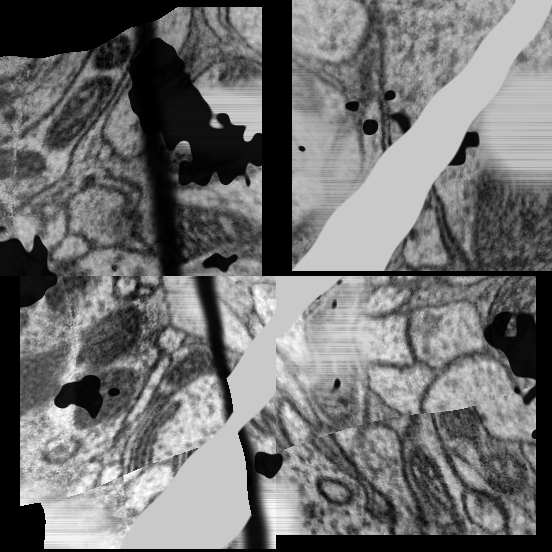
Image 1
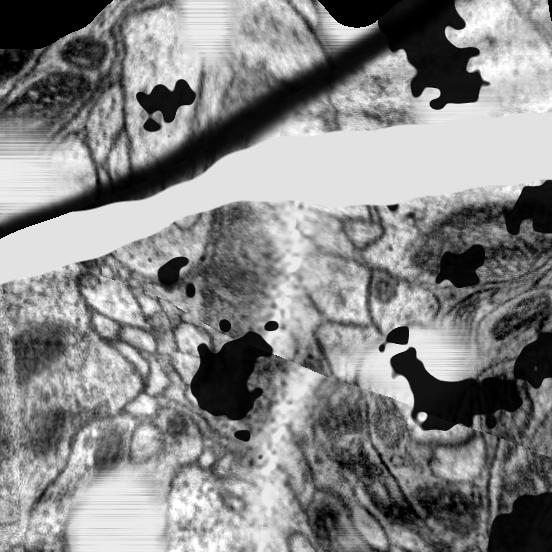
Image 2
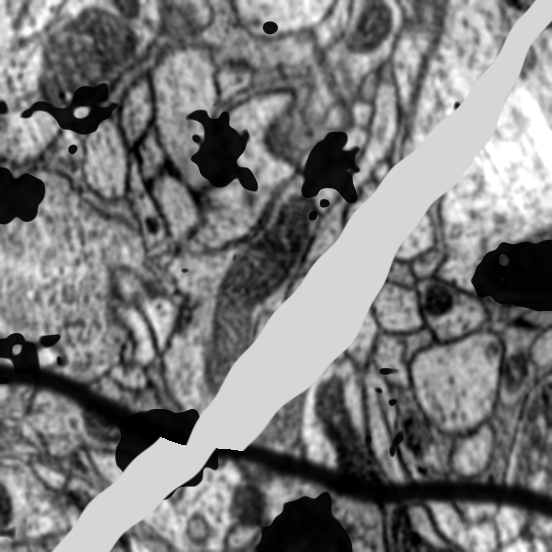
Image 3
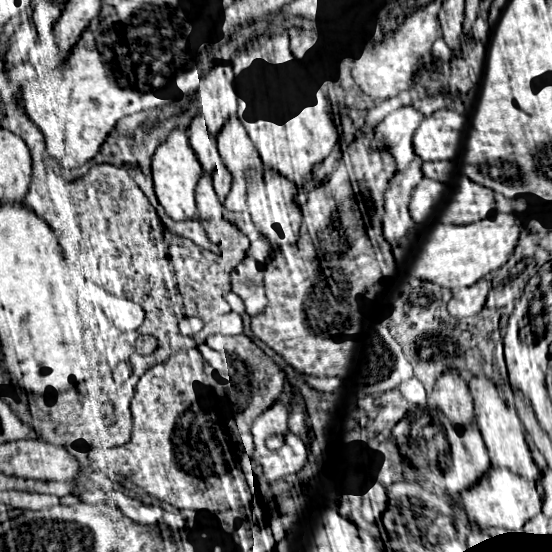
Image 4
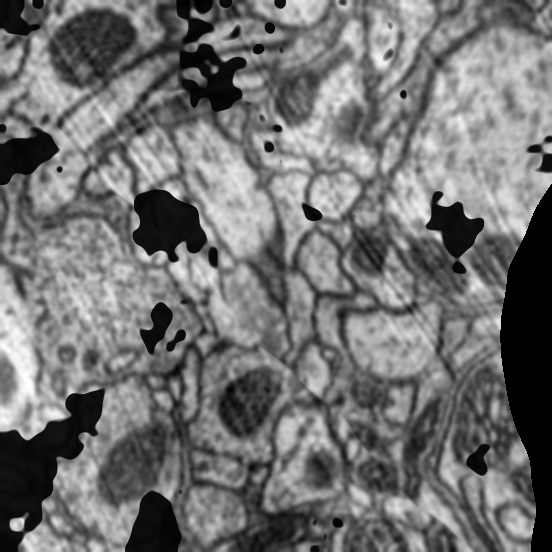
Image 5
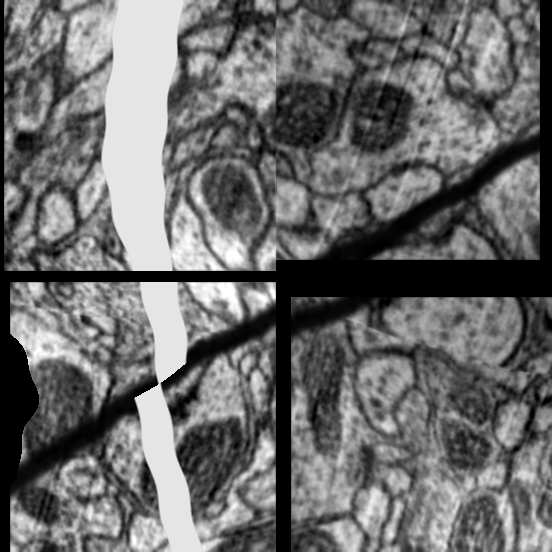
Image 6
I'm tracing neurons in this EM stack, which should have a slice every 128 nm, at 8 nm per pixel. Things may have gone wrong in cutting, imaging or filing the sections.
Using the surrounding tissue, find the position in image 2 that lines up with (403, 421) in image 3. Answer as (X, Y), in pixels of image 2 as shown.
(372, 422)

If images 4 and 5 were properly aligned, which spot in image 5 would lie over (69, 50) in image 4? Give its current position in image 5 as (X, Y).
(18, 54)

